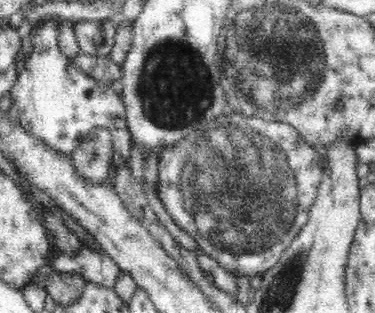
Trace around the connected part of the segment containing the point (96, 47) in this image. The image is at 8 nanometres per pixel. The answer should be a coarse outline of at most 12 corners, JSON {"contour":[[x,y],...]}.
{"contour":[[115,19],[72,25],[80,53],[108,56]]}

